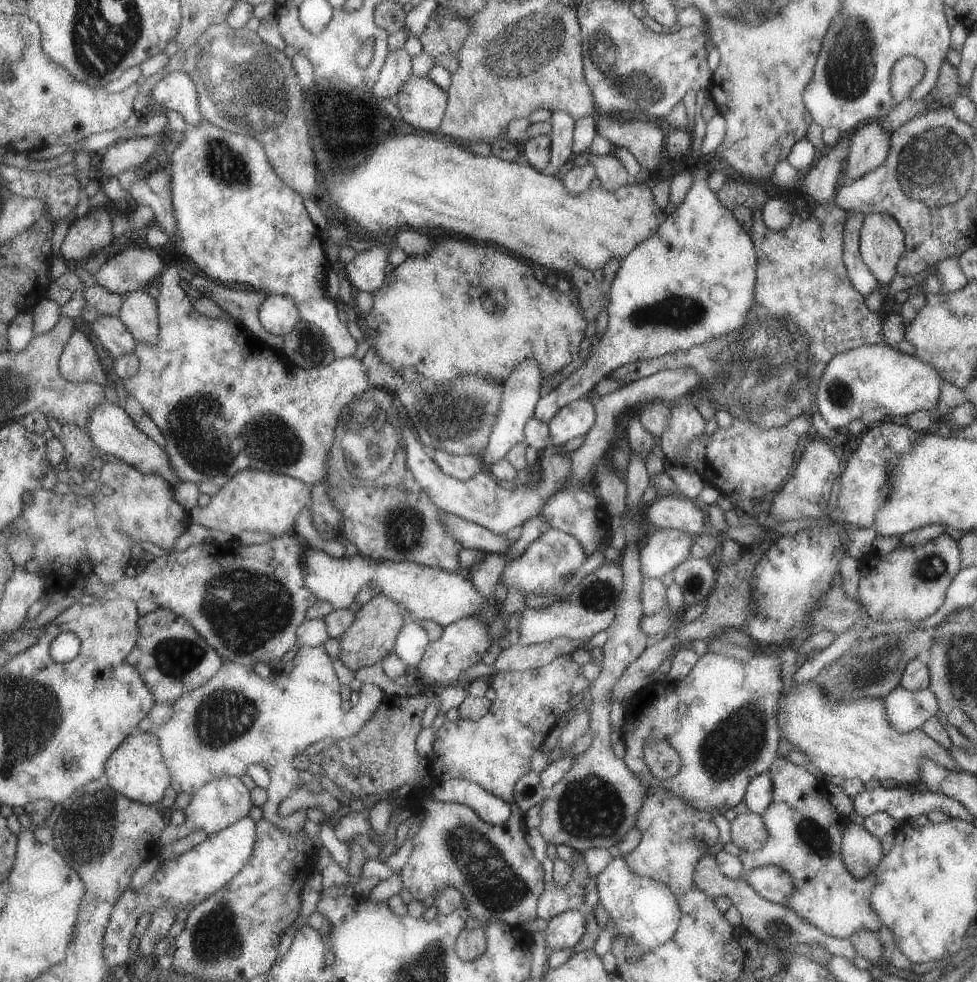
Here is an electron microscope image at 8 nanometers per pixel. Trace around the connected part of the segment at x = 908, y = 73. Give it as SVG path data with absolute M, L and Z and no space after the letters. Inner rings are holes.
M906 55L892 67L890 75L891 95L895 106L910 97L911 90L922 80L925 64L915 56Z

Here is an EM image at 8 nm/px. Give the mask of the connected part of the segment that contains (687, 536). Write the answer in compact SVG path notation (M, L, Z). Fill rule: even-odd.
M658 529L648 538L648 542L638 553L639 567L643 578L655 579L664 576L666 573L672 573L675 566L690 556L690 548L695 543L696 537L696 535L680 529Z

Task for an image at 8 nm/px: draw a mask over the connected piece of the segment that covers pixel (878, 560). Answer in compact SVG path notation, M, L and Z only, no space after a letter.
M944 533L919 547L898 546L884 557L877 554L864 556L860 560L860 606L876 622L896 619L919 622L942 606L947 588L960 569L958 541Z

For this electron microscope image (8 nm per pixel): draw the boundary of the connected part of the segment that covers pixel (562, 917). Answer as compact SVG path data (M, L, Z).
M582 908L553 916L544 932L547 950L571 949L585 935L587 918Z

